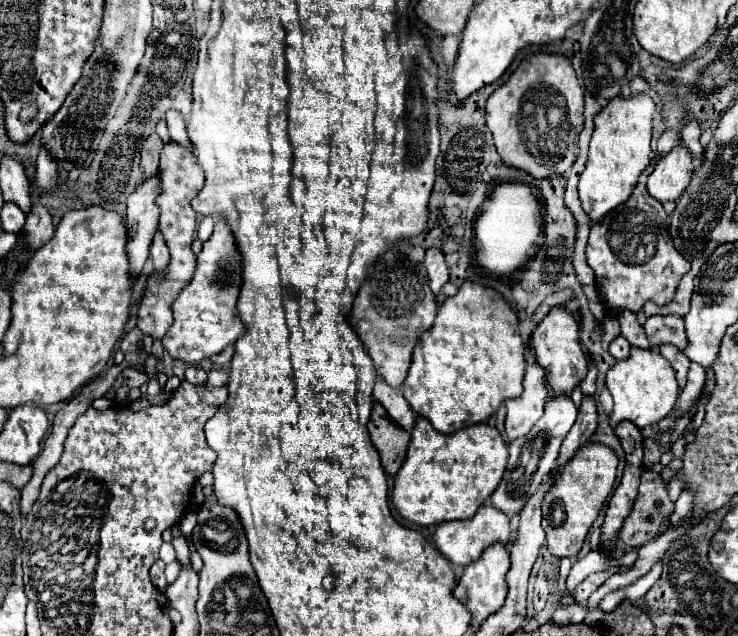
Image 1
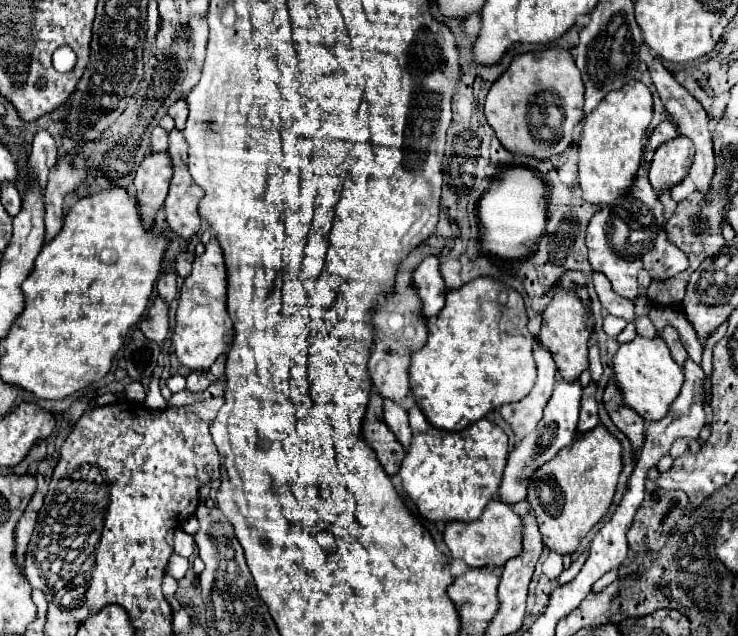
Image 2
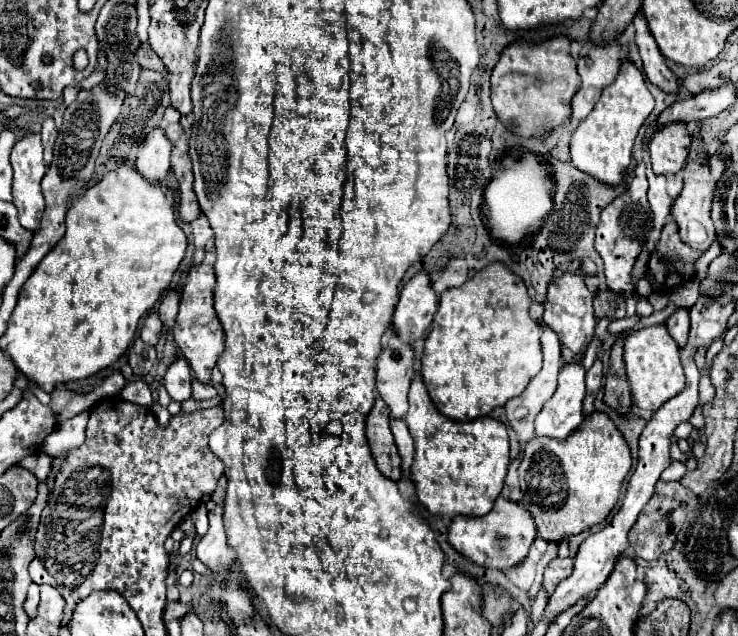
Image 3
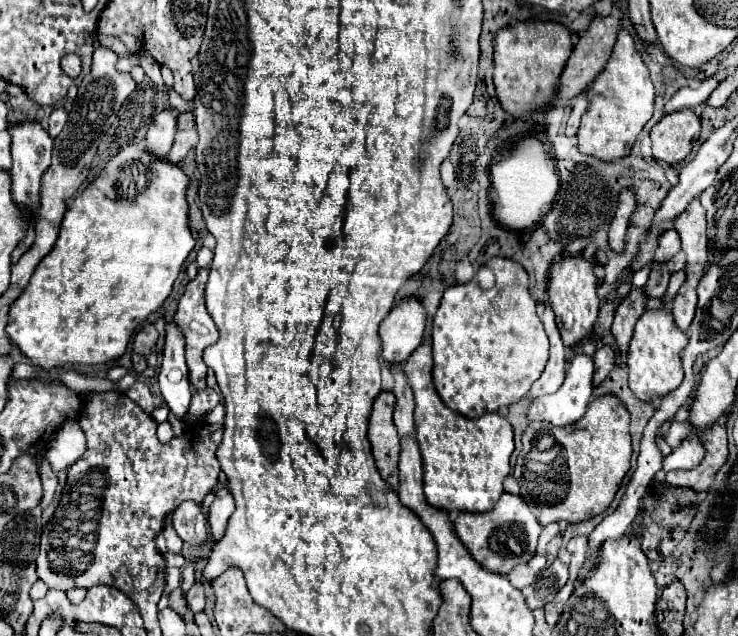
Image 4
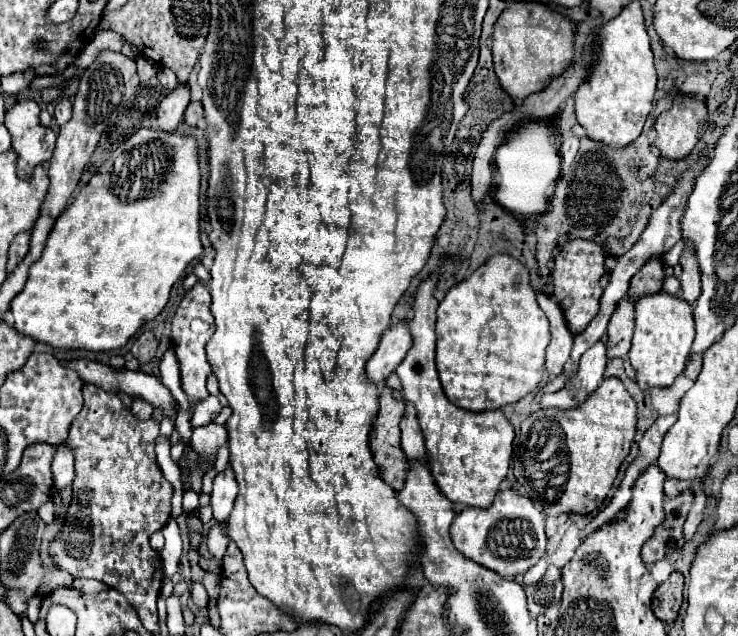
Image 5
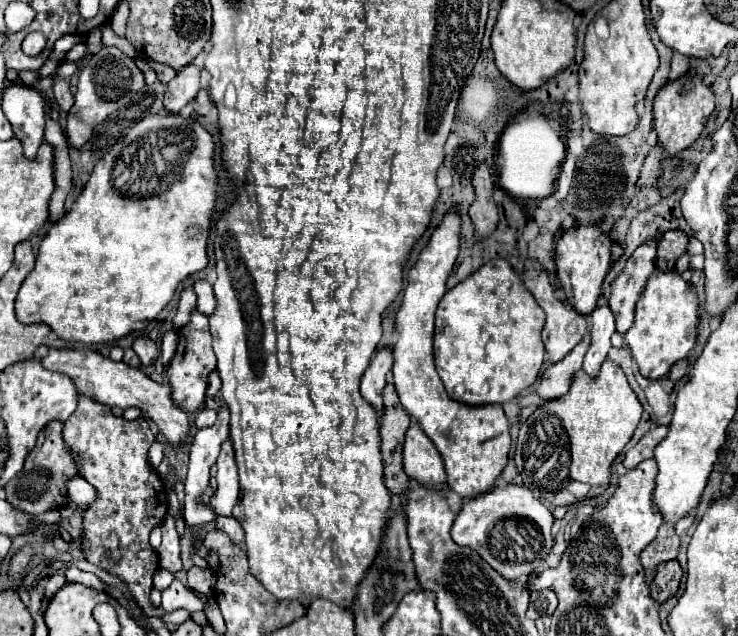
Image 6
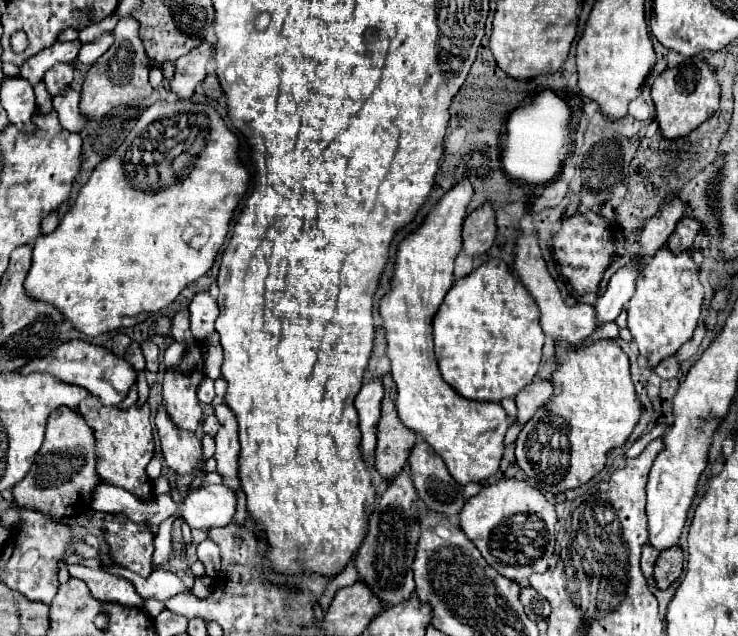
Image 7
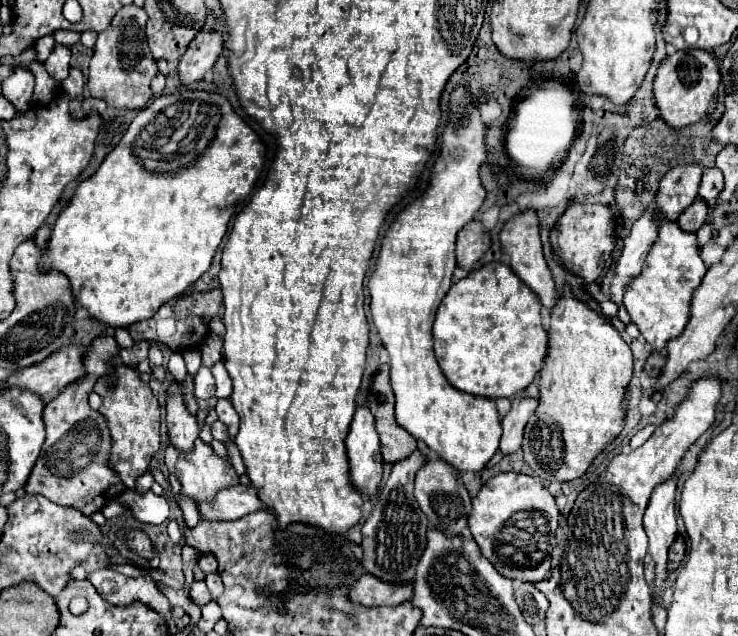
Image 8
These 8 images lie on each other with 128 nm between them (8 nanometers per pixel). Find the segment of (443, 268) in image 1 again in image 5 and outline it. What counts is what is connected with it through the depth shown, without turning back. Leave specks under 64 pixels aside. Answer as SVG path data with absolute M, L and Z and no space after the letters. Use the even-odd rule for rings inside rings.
M404 320L390 324L380 338L378 350L366 364L368 378L374 384L380 384L382 380L386 380L386 376L392 370L396 370L396 366L404 360L410 348L412 348L412 334L410 334L408 324Z

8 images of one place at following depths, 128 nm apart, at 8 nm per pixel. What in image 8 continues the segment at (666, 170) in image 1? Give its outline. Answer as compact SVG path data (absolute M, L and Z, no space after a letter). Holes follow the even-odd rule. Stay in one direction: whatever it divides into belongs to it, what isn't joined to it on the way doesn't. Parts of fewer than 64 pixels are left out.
M680 50L672 54L668 60L660 64L652 86L652 94L660 110L660 118L670 128L684 128L700 122L708 114L710 106L716 104L718 84L720 84L718 62L710 52Z

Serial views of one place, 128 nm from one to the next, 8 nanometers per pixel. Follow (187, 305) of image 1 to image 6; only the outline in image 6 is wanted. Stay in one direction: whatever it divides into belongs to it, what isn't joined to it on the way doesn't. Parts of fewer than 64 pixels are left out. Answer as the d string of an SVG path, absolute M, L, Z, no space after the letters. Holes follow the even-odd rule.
M194 308L188 324L184 324L178 330L178 350L176 350L176 354L168 366L168 380L170 380L170 386L174 388L174 400L188 414L192 414L204 406L208 376L214 368L216 368L216 358L212 352L212 338L208 332L208 316L200 314Z

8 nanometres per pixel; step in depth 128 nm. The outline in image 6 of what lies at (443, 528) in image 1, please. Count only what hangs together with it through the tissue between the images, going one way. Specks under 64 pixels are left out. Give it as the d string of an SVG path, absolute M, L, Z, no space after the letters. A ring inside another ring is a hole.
M506 484L464 502L452 524L450 536L458 546L468 546L478 552L500 576L508 580L520 580L538 570L546 554L552 550L552 522L554 516L550 508L536 500L532 490Z

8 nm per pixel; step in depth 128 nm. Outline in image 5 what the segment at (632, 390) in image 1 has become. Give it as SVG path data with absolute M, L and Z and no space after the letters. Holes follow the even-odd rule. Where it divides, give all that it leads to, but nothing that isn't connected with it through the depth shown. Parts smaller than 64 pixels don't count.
M658 292L656 296L646 296L634 304L636 328L632 336L632 348L628 352L630 364L636 372L636 384L642 390L668 388L684 372L690 346L694 340L694 316L692 308L678 300L678 296L668 296Z

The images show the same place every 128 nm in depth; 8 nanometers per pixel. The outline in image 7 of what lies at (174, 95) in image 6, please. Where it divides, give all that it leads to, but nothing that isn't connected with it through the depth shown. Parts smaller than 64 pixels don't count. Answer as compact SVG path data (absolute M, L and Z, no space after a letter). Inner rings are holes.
M200 44L190 54L174 62L176 74L174 80L170 80L170 88L178 98L190 98L194 94L196 86L200 86L206 78L206 64L210 58L212 48L208 44Z

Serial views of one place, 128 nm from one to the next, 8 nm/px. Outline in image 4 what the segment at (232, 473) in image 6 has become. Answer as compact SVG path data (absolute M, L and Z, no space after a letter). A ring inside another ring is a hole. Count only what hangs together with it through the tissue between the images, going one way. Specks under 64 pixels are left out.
M220 488L216 492L216 500L210 506L208 512L208 524L210 524L210 536L208 536L208 546L214 548L216 542L224 536L226 530L226 522L230 518L230 514L234 512L234 502L232 502L232 494L226 488Z

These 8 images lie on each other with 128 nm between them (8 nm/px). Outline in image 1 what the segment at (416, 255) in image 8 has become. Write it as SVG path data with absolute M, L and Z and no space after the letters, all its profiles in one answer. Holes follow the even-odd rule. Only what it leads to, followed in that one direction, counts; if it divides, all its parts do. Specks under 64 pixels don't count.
M420 418L412 432L406 460L396 474L392 504L398 514L418 526L466 520L486 502L500 484L508 460L508 448L500 432L488 424L466 426L452 434L442 434Z

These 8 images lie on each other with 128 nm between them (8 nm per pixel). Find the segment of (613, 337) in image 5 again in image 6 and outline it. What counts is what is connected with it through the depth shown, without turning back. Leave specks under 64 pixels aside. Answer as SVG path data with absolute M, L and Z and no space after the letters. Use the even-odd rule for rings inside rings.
M656 240L652 244L642 244L628 258L622 274L612 282L612 294L608 306L616 318L616 332L626 334L634 324L634 306L644 292L646 280L654 272L656 260Z

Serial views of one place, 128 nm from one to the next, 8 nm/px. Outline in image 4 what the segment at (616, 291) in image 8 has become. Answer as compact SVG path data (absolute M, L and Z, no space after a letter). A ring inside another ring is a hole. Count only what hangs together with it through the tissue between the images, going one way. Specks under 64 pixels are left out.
M568 354L568 360L570 360L570 366L566 368L566 380L560 386L560 390L556 394L540 396L530 404L530 410L528 410L528 420L530 422L544 420L544 422L550 422L556 428L564 428L564 426L570 426L570 424L578 422L584 416L584 412L588 408L588 402L592 398L592 372L594 372L592 356L584 356L584 354L570 356Z

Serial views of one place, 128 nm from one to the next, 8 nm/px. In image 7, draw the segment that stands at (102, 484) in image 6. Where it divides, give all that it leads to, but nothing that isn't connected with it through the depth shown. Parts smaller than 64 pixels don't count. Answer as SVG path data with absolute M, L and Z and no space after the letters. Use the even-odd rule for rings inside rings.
M86 398L78 404L78 414L86 420L86 424L94 430L96 438L96 474L102 482L124 488L132 492L138 500L152 500L154 498L154 484L146 476L146 464L154 456L154 436L150 424L150 408L132 406L128 410L106 408L100 400ZM108 514L102 522L104 540L110 548L110 558L144 578L154 570L154 536L146 524L136 524L122 514Z

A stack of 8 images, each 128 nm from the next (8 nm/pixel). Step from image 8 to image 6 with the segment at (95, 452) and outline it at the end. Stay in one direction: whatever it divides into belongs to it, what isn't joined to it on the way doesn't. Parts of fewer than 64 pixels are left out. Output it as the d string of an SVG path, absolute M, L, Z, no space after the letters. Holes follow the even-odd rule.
M50 422L46 428L40 430L34 450L24 460L24 470L16 478L8 480L8 484L4 486L6 500L12 504L12 508L26 514L42 514L42 512L60 510L62 506L66 506L68 502L66 482L68 478L78 476L78 472L60 436L60 428L62 428L62 422Z

